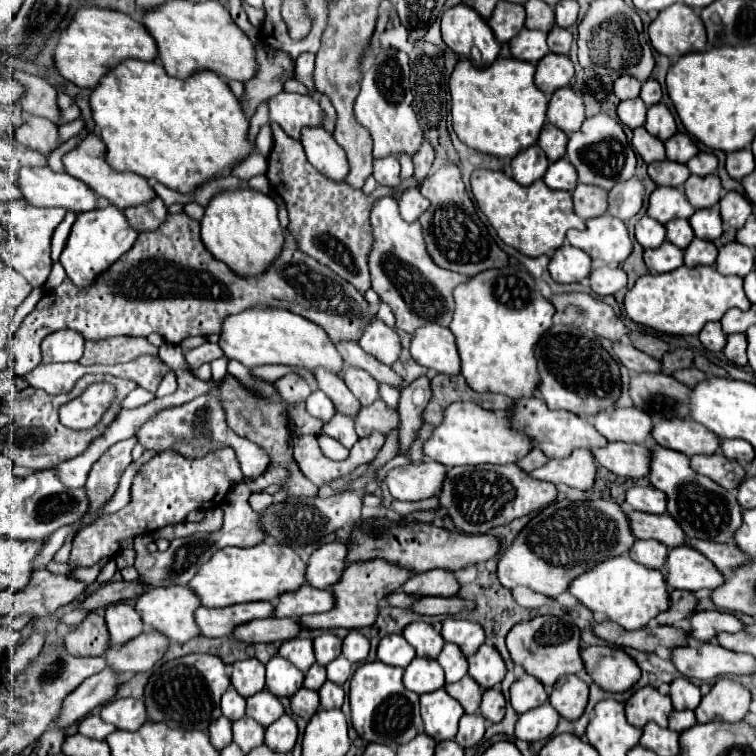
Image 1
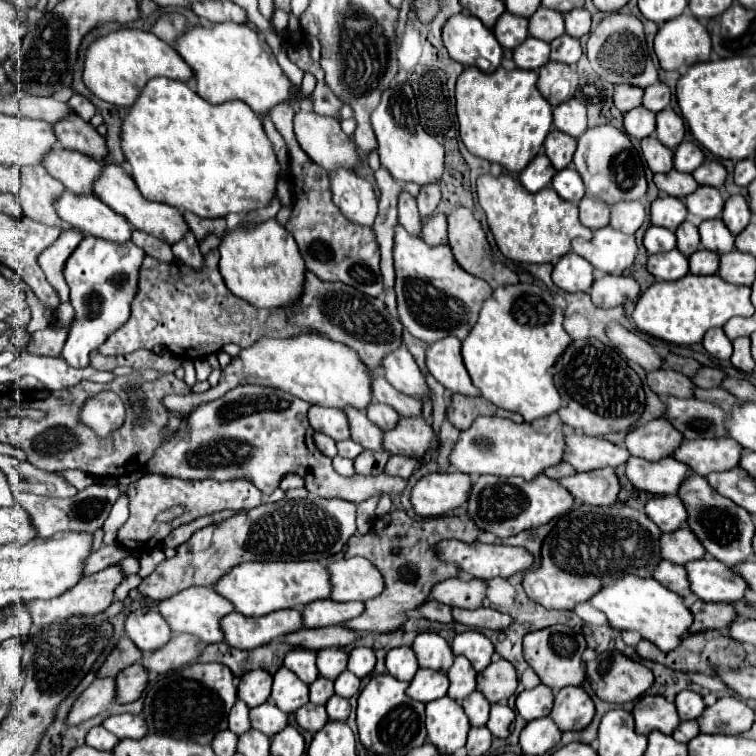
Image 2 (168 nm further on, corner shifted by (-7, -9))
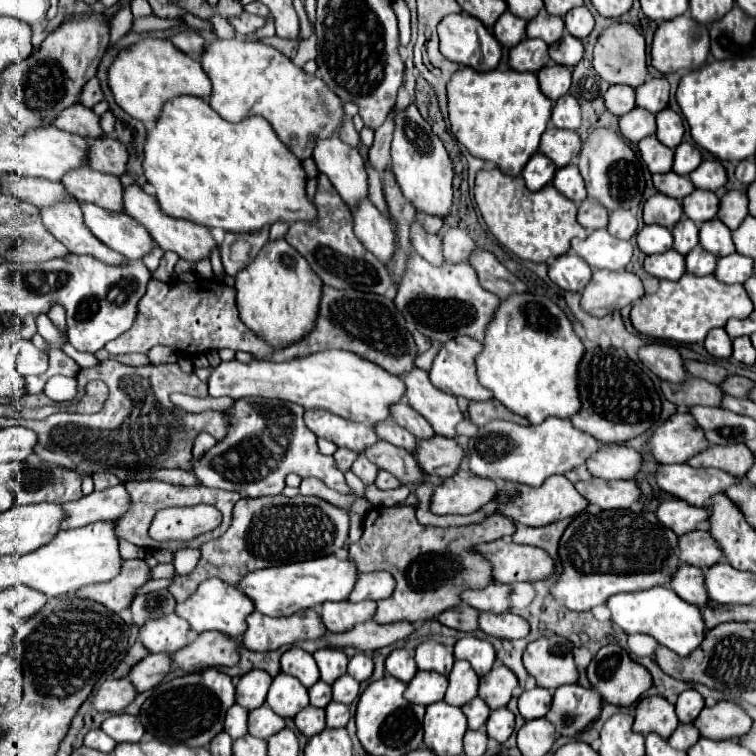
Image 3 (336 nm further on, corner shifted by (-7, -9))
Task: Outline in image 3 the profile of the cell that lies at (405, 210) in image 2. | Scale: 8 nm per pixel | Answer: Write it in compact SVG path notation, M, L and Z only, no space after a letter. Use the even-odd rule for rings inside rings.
M417 221L411 223L411 245L421 257L425 257L433 265L441 265L445 261L443 255L441 255L441 239L439 239L439 235L427 233Z

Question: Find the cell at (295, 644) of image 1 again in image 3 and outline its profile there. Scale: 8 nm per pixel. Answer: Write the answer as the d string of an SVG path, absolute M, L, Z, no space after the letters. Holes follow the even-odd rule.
M293 647L293 649L283 653L283 657L281 657L281 671L297 677L307 689L313 683L319 681L319 669L317 669L315 659L307 651L303 651L299 647Z

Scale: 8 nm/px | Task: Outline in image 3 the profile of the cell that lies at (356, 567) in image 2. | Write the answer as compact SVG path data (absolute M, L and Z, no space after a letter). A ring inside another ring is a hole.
M371 571L371 573L359 573L355 587L349 595L349 601L363 601L363 599L387 599L395 589L395 581L385 571Z

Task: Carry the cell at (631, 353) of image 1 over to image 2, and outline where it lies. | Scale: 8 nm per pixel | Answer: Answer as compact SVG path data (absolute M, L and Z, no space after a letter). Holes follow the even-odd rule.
M673 369L647 373L647 385L659 397L693 397L695 391L695 383L691 383L689 377Z

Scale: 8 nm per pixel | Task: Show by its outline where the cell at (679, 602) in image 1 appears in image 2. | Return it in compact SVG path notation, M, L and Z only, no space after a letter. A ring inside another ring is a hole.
M701 599L691 605L691 613L695 621L689 627L689 633L701 633L707 629L719 629L725 633L729 623L737 619L737 611L731 603L707 603Z

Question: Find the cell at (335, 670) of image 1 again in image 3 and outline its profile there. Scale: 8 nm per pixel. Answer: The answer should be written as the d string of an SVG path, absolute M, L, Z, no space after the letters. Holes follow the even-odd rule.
M341 675L333 683L333 701L349 705L357 695L359 695L359 683L351 675Z

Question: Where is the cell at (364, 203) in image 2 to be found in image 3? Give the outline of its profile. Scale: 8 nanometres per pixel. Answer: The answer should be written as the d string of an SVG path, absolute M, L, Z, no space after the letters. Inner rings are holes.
M361 199L355 207L349 209L353 215L353 231L365 249L373 251L377 259L387 263L395 251L391 221L369 201Z

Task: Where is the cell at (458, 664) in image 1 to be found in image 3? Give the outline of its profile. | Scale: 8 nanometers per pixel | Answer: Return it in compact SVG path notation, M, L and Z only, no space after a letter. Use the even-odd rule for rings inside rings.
M455 661L453 671L449 673L449 689L445 693L445 701L461 707L469 703L469 699L477 697L479 677L467 661Z

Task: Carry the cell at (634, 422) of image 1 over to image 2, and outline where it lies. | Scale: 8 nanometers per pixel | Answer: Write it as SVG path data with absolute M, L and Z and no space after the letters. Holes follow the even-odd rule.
M661 417L661 419L649 421L647 425L631 429L623 445L635 457L657 461L663 457L671 457L673 447L677 447L677 443L681 441L683 441L683 435L667 419Z

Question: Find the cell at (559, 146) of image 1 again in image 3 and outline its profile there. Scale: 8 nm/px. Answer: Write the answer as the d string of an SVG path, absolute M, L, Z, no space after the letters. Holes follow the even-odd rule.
M553 123L547 125L539 145L539 151L547 155L557 167L569 165L577 157L579 149L581 149L579 135L575 131L561 131L553 127Z

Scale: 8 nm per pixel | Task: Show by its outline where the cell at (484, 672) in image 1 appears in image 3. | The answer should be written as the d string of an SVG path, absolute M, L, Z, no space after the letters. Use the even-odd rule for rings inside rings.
M495 665L485 677L481 677L479 697L483 697L491 709L499 709L509 703L515 687L517 677L513 675L513 671L509 671L509 667L505 665Z

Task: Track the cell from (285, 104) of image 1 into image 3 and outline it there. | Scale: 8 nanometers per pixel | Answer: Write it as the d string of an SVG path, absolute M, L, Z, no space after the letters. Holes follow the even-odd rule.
M331 135L315 141L313 159L317 169L329 177L347 205L353 207L359 199L367 197L365 159L357 147L351 147L337 135Z

